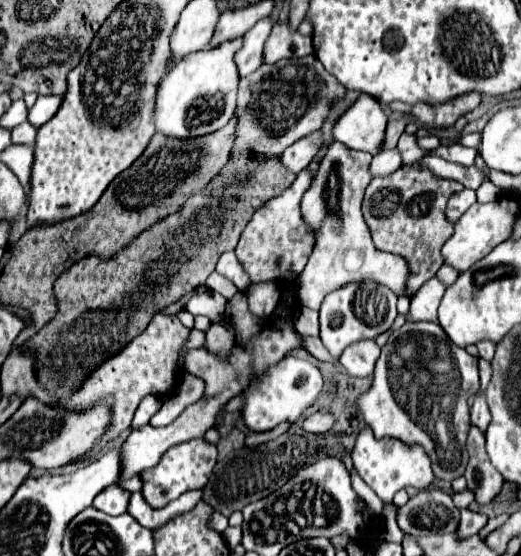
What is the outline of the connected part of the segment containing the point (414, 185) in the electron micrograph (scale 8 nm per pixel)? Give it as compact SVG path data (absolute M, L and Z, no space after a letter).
M404 165L392 175L374 177L366 189L362 213L372 233L374 247L384 253L394 253L406 259L410 277L406 281L406 297L412 297L428 279L432 279L442 267L442 243L450 239L454 225L446 221L444 209L450 195L462 191L458 181L440 179L432 171L414 165Z

